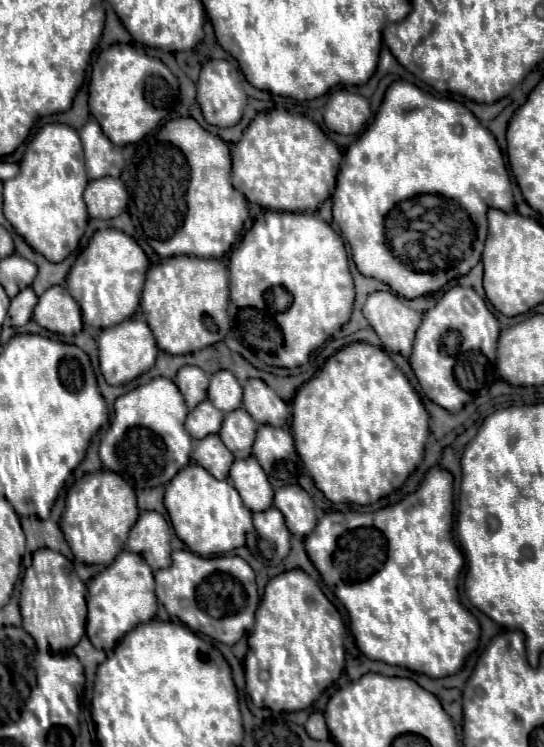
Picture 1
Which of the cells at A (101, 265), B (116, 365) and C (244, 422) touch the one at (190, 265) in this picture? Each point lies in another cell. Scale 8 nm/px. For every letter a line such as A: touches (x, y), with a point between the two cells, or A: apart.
A: touches (142, 287)
B: touches (151, 331)
C: apart

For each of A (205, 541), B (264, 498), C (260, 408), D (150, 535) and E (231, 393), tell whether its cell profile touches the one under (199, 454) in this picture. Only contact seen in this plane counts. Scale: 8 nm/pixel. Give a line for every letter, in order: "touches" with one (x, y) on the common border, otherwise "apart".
A: touches (209, 471)
B: touches (230, 469)
C: apart
D: apart
E: apart

